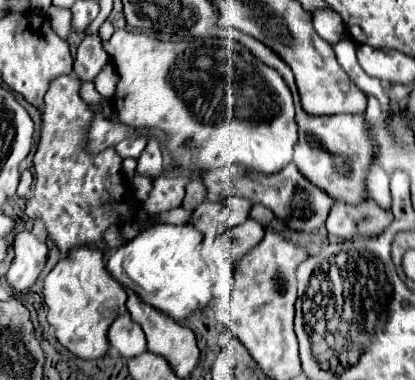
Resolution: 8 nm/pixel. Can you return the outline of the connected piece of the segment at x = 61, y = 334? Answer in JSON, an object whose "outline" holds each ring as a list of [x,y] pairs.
{"outline":[[[88,246],[70,250],[46,276],[42,292],[48,306],[48,322],[64,348],[84,360],[100,358],[108,352],[106,332],[112,320],[126,312],[126,290],[108,274],[100,250]]]}

